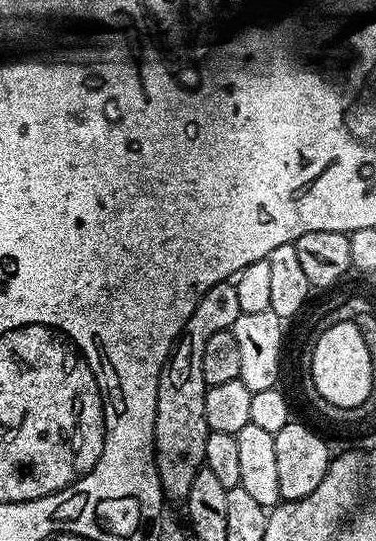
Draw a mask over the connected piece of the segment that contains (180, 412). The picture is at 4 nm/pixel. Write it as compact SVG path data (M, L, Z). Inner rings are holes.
M222 282L211 286L206 292L201 293L201 299L197 301L195 310L185 321L172 349L171 355L166 359L157 377L157 409L155 410L155 422L153 423L153 442L151 456L155 461L157 479L161 485L162 493L177 502L184 501L185 495L191 490L191 482L195 482L197 472L205 462L205 447L209 437L209 427L205 417L205 394L207 385L203 378L203 350L207 347L207 341L215 334L227 332L232 329L236 320L241 317L239 306L239 294L236 283Z

